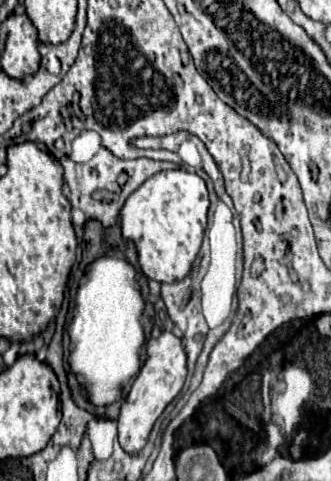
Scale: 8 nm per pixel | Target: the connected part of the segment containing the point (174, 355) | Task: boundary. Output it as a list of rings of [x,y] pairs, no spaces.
[[[166,330],[158,338],[148,340],[146,350],[148,350],[148,360],[144,362],[142,370],[138,372],[138,376],[132,384],[132,390],[126,396],[126,400],[120,408],[120,416],[118,416],[118,440],[120,440],[120,446],[128,454],[136,454],[144,448],[154,422],[160,418],[164,408],[180,394],[186,374],[188,374],[188,368],[186,368],[188,356],[182,346],[182,340],[174,332]]]

